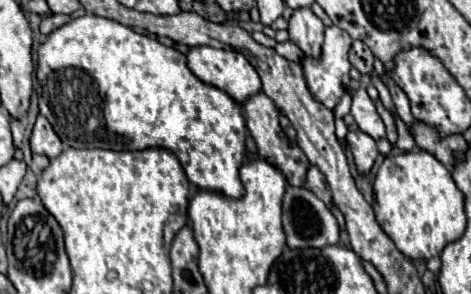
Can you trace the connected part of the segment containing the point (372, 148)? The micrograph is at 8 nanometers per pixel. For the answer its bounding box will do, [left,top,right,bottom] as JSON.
[346,130,378,174]

